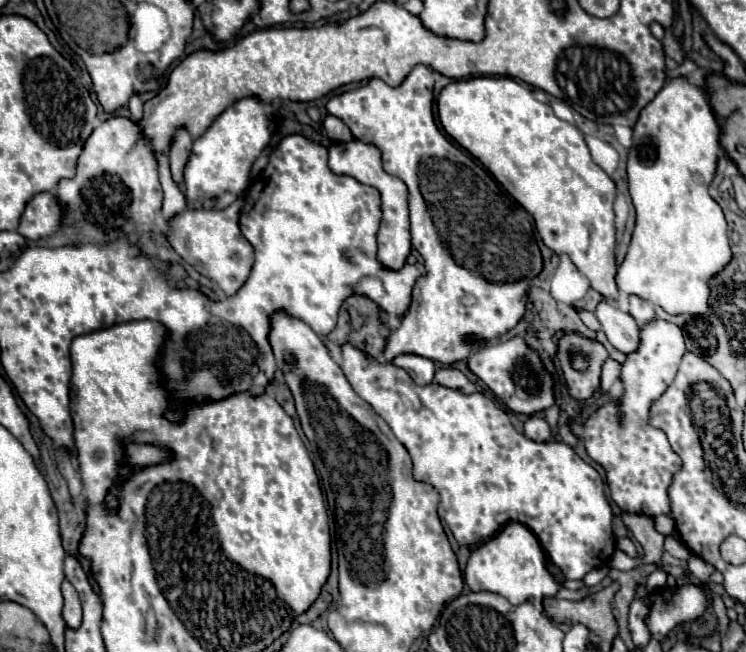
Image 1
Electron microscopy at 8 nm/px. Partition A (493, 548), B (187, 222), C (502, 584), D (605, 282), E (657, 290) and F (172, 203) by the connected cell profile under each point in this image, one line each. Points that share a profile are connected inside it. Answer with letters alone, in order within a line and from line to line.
A C
B
D
E
F

